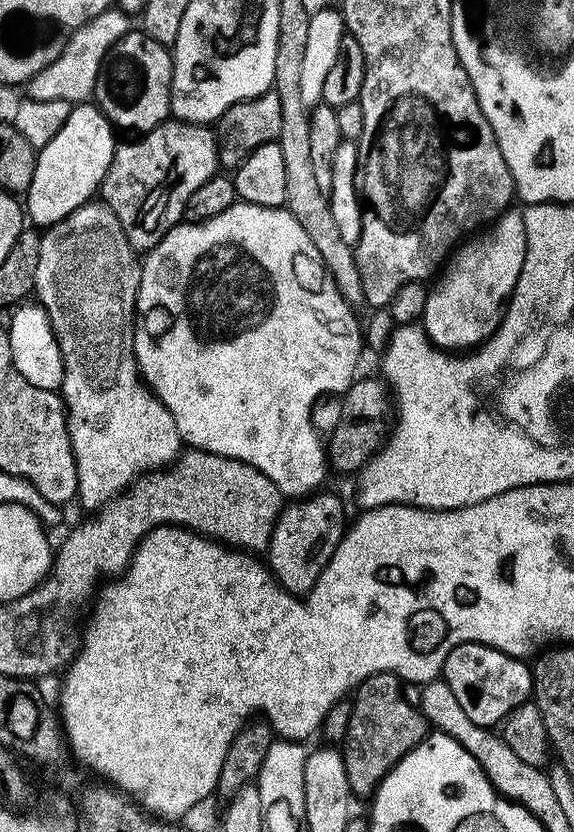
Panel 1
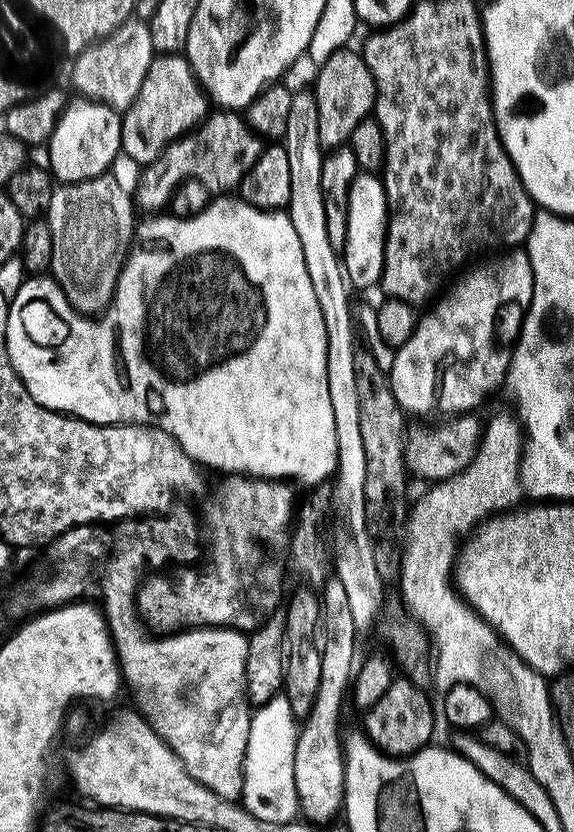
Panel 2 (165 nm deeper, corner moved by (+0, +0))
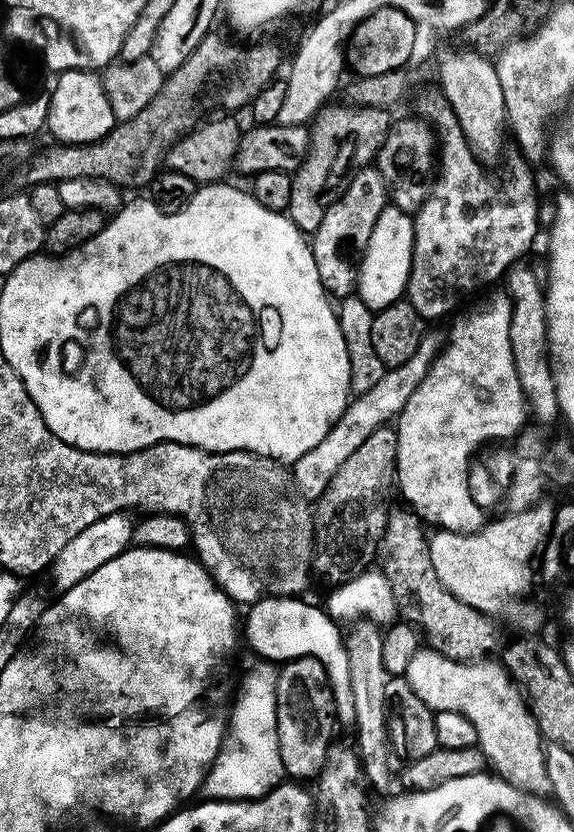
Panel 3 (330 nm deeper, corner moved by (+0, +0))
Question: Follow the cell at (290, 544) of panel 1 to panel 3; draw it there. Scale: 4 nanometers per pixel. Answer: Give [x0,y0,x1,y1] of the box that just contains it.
[276,656,334,778]

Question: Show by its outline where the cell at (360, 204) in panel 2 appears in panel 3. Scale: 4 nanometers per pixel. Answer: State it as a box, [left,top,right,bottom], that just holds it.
[358,203,414,310]

